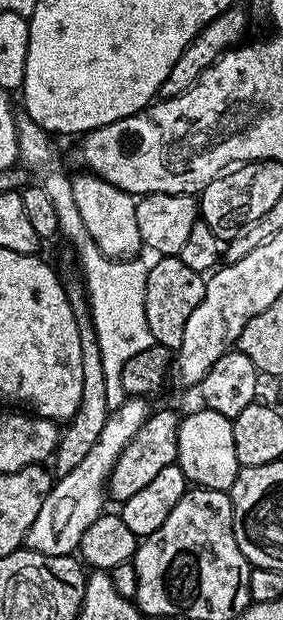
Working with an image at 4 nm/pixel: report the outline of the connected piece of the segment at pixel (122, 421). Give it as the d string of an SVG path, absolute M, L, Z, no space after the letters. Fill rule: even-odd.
M143 397L124 398L123 404L114 408L108 415L105 421L105 429L101 429L101 437L97 437L97 442L93 444L93 449L89 449L89 453L82 459L81 465L77 465L77 469L73 469L73 473L65 473L52 482L51 492L45 497L36 519L33 520L33 525L29 525L29 533L25 540L26 550L45 553L46 555L70 555L78 552L81 537L85 537L85 529L89 529L89 525L93 525L93 521L97 521L97 517L104 514L103 495L105 499L107 480L111 477L111 470L117 465L125 445L129 445L132 437L144 427L147 419L153 414L153 407L150 407L147 403L150 402Z

